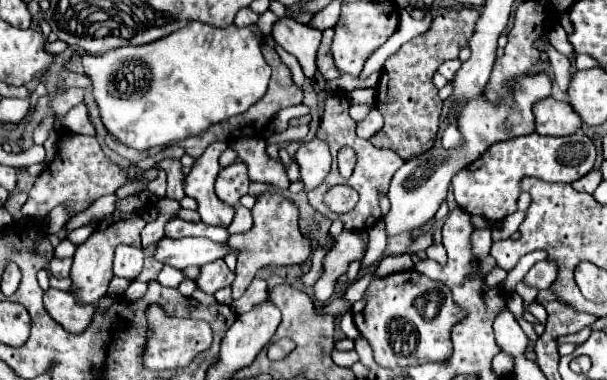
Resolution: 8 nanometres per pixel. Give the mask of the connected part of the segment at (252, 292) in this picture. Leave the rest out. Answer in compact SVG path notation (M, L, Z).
M255 278L255 280L249 284L249 288L245 290L245 294L243 294L239 300L233 300L233 302L231 302L231 308L233 308L237 314L243 314L243 312L249 312L249 308L253 308L255 304L265 302L265 300L267 300L267 282Z

